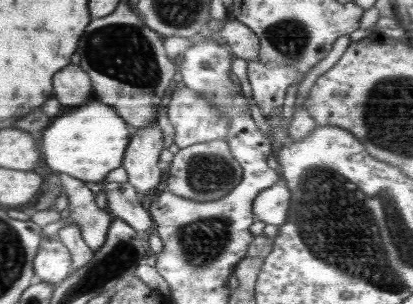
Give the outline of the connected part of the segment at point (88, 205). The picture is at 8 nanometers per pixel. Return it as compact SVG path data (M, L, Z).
M60 174L60 184L65 191L65 196L67 197L69 203L69 208L67 210L70 211L70 214L68 214L66 222L78 224L85 244L94 253L100 251L107 240L112 217L108 214L108 212L106 212L106 209L101 210L97 207L95 202L96 188L86 182L83 182L82 180L78 180L77 178L66 174Z

